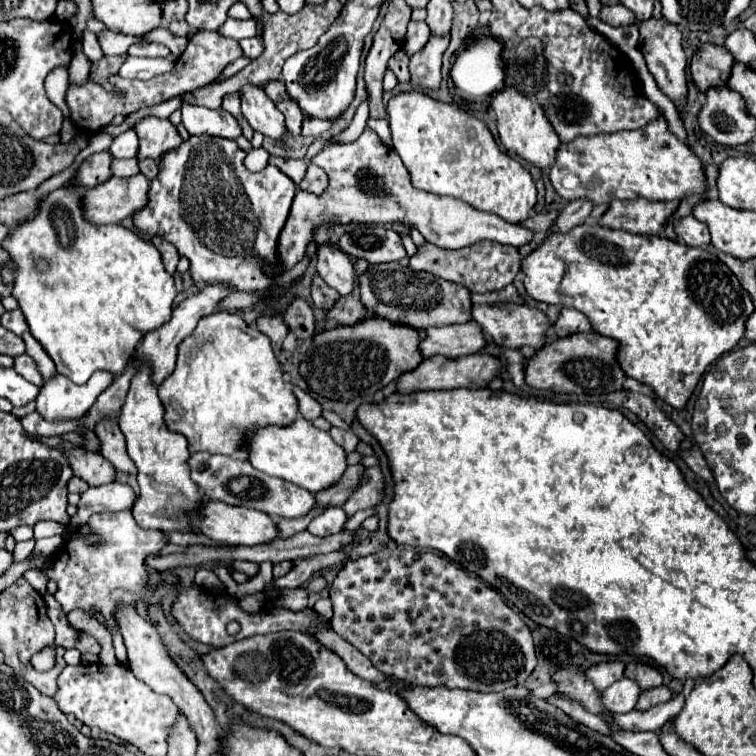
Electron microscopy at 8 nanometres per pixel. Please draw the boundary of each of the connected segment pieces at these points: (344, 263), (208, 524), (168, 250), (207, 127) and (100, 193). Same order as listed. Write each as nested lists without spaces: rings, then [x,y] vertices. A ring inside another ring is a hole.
[[[318,244],[318,276],[338,290],[338,294],[346,296],[354,290],[354,266],[350,258],[334,244]]]
[[[206,500],[206,520],[202,520],[202,534],[214,542],[254,546],[272,542],[278,536],[278,530],[274,520],[264,512],[234,508],[218,500]]]
[[[154,236],[154,238],[152,238],[152,244],[160,250],[162,260],[164,260],[164,266],[166,266],[166,272],[168,272],[168,274],[174,274],[174,272],[176,272],[176,266],[178,266],[178,260],[180,260],[178,250],[176,250],[168,240],[164,240],[164,238],[160,238],[160,236]]]
[[[184,104],[180,110],[182,110],[182,124],[190,134],[196,136],[210,134],[210,136],[222,136],[232,140],[236,140],[242,134],[242,128],[236,122],[236,118],[222,108],[210,110],[204,106]]]
[[[140,172],[130,178],[112,176],[108,182],[84,192],[84,214],[94,224],[120,224],[146,206],[150,180]]]

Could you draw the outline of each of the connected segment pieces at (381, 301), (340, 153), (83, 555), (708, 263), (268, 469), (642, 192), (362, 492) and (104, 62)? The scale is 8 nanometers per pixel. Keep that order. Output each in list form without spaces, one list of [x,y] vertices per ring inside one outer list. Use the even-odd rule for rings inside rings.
[[[398,262],[378,264],[378,270],[368,270],[364,276],[360,276],[360,300],[380,318],[386,318],[394,324],[406,324],[416,330],[472,320],[470,290],[424,270],[412,272],[408,266]]]
[[[366,128],[358,140],[350,144],[332,142],[326,144],[314,158],[312,164],[326,170],[330,184],[322,196],[314,196],[308,192],[296,192],[290,216],[278,238],[278,262],[284,270],[290,270],[304,258],[304,250],[308,242],[314,238],[318,224],[372,224],[372,222],[398,222],[404,226],[414,226],[422,232],[422,236],[440,246],[440,248],[464,248],[480,240],[492,240],[510,246],[528,244],[532,232],[520,224],[510,224],[500,216],[490,212],[474,210],[462,200],[450,196],[438,196],[424,190],[418,190],[410,182],[410,174],[402,164],[400,156],[384,146],[378,134]],[[344,190],[344,192],[338,192]]]
[[[130,510],[122,512],[102,512],[94,514],[88,520],[88,526],[92,532],[102,536],[100,546],[88,546],[82,540],[68,540],[64,544],[64,554],[68,556],[66,564],[54,564],[50,570],[46,570],[50,580],[58,582],[56,600],[62,604],[64,612],[70,612],[74,608],[82,608],[94,616],[94,612],[102,612],[110,628],[116,628],[116,622],[112,618],[114,608],[120,602],[138,602],[140,594],[146,588],[146,564],[144,558],[148,554],[154,554],[166,546],[164,532],[158,530],[144,530],[138,528],[138,524],[132,518]]]
[[[582,224],[568,234],[548,234],[534,252],[522,258],[520,266],[530,298],[584,312],[596,332],[620,342],[618,362],[626,376],[652,386],[658,398],[674,408],[684,408],[706,368],[740,342],[746,318],[754,312],[748,292],[716,254],[704,248],[684,246],[666,236],[642,236],[598,224]]]
[[[298,416],[294,424],[288,426],[260,428],[260,432],[254,432],[248,438],[244,450],[248,452],[250,464],[260,472],[288,480],[300,488],[306,488],[308,492],[318,492],[322,488],[332,486],[340,480],[342,472],[346,470],[344,448],[340,448],[328,432],[318,430],[316,426],[312,426],[312,422],[304,420],[302,416]]]
[[[658,110],[658,120],[648,122],[640,130],[578,136],[568,144],[562,142],[556,152],[556,162],[550,168],[550,182],[562,198],[590,198],[594,204],[632,200],[638,196],[648,200],[682,200],[688,194],[704,196],[704,166],[668,130],[668,120]]]
[[[366,468],[362,474],[362,484],[358,484],[358,492],[350,494],[350,500],[346,500],[340,508],[346,512],[346,516],[352,516],[358,510],[372,508],[378,504],[384,496],[384,480],[380,474],[380,468]]]
[[[124,54],[124,56],[108,56],[108,58],[102,58],[102,60],[94,62],[94,64],[92,64],[92,70],[90,70],[92,78],[94,78],[96,82],[102,82],[102,86],[104,86],[106,91],[121,95],[121,91],[110,84],[109,78],[112,74],[116,74],[116,72],[120,70],[124,58],[126,58],[126,54]]]

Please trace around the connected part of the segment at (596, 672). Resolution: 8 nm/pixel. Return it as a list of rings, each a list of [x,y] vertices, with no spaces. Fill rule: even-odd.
[[[600,662],[596,666],[590,666],[586,670],[586,676],[600,692],[604,692],[612,682],[624,676],[624,668],[624,662]]]

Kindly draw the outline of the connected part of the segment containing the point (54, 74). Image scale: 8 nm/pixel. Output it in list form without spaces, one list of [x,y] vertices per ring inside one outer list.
[[[66,66],[54,68],[44,80],[44,88],[46,88],[46,94],[52,100],[52,104],[56,104],[64,112],[64,116],[68,118],[70,110],[68,110],[66,100],[64,100],[66,90],[68,90],[68,68]]]

